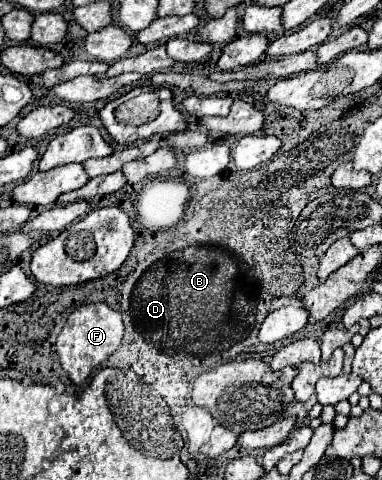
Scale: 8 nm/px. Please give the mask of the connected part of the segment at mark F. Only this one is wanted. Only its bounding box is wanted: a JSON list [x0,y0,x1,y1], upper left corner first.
[56,302,124,386]

